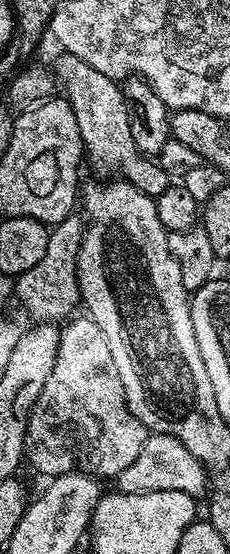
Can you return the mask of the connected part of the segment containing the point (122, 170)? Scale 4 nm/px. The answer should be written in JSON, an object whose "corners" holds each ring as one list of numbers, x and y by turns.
{"corners":[[61,52,59,56,56,65,54,64,54,77,62,93,64,89,63,96,74,111,74,119,78,119,78,131,84,144,87,160,90,159,100,168,108,169,114,172,111,174,119,175,123,180,129,181,147,197,153,199,160,197,162,191,166,191,169,187,170,174,155,160,140,153,138,147,134,147,134,135,130,135,130,115,123,88,114,79,102,75,102,71,94,71,94,67,90,67,90,63,82,63,82,59,78,59,78,55]]}

